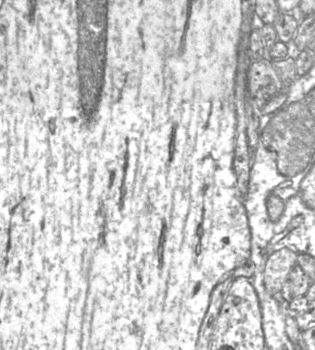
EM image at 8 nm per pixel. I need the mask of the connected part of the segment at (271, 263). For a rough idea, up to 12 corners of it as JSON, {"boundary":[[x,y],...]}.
{"boundary":[[282,248],[269,256],[264,284],[280,296],[298,254]]}

